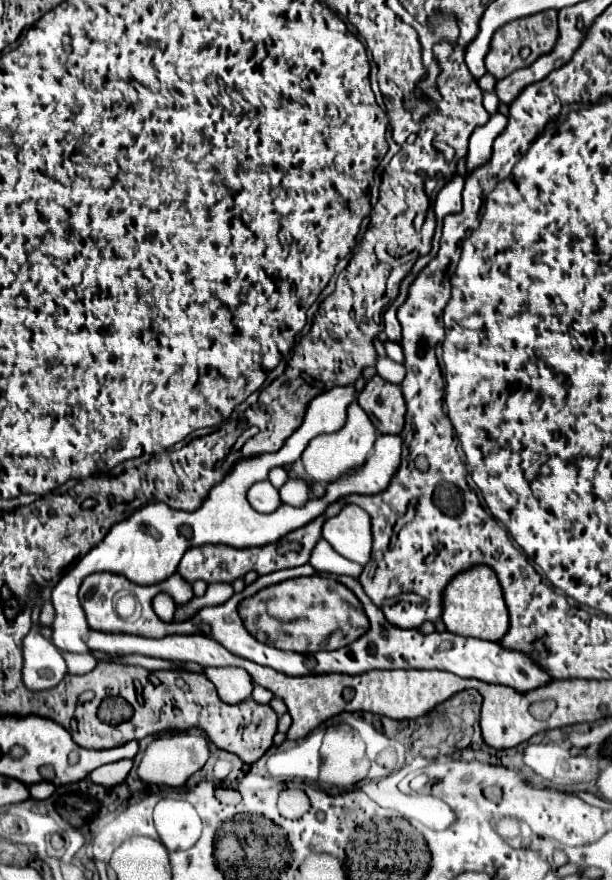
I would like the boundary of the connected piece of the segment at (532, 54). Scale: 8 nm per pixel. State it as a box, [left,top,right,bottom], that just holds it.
[523,10,559,66]

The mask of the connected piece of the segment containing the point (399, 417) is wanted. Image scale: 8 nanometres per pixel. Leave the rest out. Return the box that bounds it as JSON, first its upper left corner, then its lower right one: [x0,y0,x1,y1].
[357,376,405,434]

